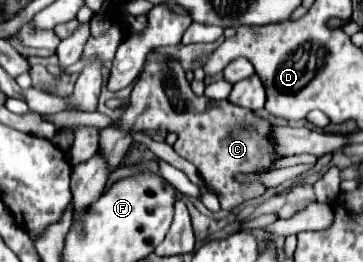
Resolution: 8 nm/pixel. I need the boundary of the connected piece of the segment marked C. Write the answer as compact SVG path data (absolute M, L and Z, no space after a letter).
M151 51L151 53L147 55L147 61L145 61L145 65L143 65L143 71L141 71L141 75L139 75L139 79L137 79L137 83L135 83L135 87L133 87L129 105L125 107L125 111L123 111L123 115L121 115L121 119L119 119L117 123L119 123L117 127L107 127L107 129L99 131L99 155L103 155L103 159L105 159L107 167L111 167L111 171L119 167L123 155L127 153L127 149L129 149L129 145L131 145L131 141L133 141L131 135L129 135L131 131L149 131L149 129L153 129L153 131L173 131L173 133L177 133L177 137L179 137L179 139L175 141L175 145L173 145L175 151L177 151L183 159L191 161L191 163L197 167L197 171L199 171L199 175L203 177L205 185L209 187L209 191L213 191L213 193L217 195L217 199L219 199L219 203L221 203L221 209L227 209L227 211L231 211L231 209L243 205L245 201L251 201L251 199L261 197L261 195L265 193L265 189L267 189L267 187L265 187L263 183L259 183L259 181L253 181L253 183L239 183L239 181L235 179L239 173L243 173L243 175L267 173L267 171L271 171L273 163L279 161L279 157L277 157L277 153L275 153L275 145L273 145L273 141L269 139L269 137L271 137L271 133L269 133L269 131L271 131L271 123L269 123L267 119L259 117L259 115L257 115L255 111L251 111L251 109L233 105L233 103L227 101L227 99L223 99L221 103L211 103L205 95L197 97L197 95L191 91L191 85L189 85L189 81L185 79L185 71L183 71L183 67L179 65L179 61L173 59L173 57L155 53L155 51Z

